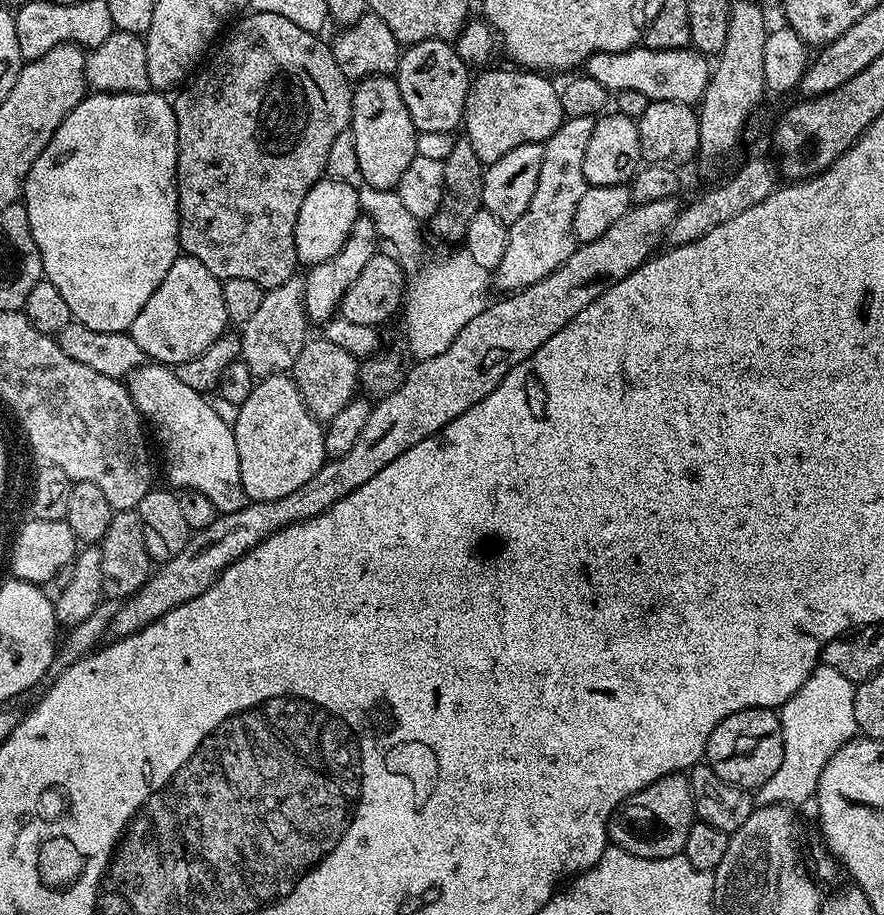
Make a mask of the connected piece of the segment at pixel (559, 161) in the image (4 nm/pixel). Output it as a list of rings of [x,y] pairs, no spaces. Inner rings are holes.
[[[567,118],[558,126],[558,130],[554,130],[551,138],[544,141],[542,171],[538,174],[538,186],[534,190],[534,198],[530,198],[530,206],[526,214],[522,214],[522,218],[508,225],[506,254],[502,254],[502,262],[498,262],[494,272],[494,280],[495,283],[496,280],[500,283],[501,293],[511,294],[546,278],[546,274],[558,270],[558,266],[562,266],[562,262],[566,262],[578,247],[576,235],[572,233],[574,210],[578,210],[578,201],[590,186],[582,174],[582,158],[586,158],[586,145],[590,143],[590,134],[595,125],[596,120],[593,118]]]

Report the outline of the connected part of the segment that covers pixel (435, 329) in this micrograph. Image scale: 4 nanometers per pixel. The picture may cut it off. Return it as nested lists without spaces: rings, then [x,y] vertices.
[[[467,250],[459,251],[442,257],[440,261],[430,261],[413,280],[411,277],[410,283],[407,285],[402,317],[404,316],[404,324],[408,327],[409,349],[407,348],[407,351],[409,353],[412,351],[416,360],[434,358],[438,354],[442,354],[442,350],[446,350],[446,346],[450,346],[450,342],[454,342],[454,338],[458,338],[458,330],[462,330],[462,326],[466,326],[466,322],[470,322],[470,318],[474,318],[490,303],[490,295],[488,296],[489,269],[478,266],[477,260]]]

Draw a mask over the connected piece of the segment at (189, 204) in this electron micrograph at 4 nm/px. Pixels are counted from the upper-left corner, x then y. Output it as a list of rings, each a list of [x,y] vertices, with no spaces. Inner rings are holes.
[[[252,10],[241,15],[227,32],[223,37],[224,45],[217,50],[216,57],[208,64],[208,69],[196,81],[193,79],[187,87],[180,90],[185,92],[177,91],[177,96],[172,100],[178,126],[176,197],[180,215],[180,246],[187,255],[198,258],[198,262],[202,262],[202,266],[206,266],[206,270],[210,270],[210,274],[214,274],[221,282],[230,278],[250,278],[250,282],[258,282],[258,286],[267,290],[274,286],[282,286],[282,282],[297,275],[294,226],[298,222],[298,210],[302,210],[302,202],[309,190],[325,175],[326,158],[330,154],[334,138],[349,131],[352,123],[353,85],[346,78],[346,74],[342,74],[338,62],[334,62],[331,47],[327,43],[323,44],[317,33],[302,30],[302,26],[294,26],[294,22],[290,22],[290,18],[282,18],[282,14]]]

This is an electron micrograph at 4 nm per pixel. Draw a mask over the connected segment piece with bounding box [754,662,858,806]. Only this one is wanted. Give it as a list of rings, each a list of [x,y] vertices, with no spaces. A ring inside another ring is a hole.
[[[823,662],[798,686],[796,693],[786,703],[780,705],[778,715],[782,726],[782,766],[774,770],[773,776],[755,789],[754,800],[757,805],[786,804],[797,806],[813,799],[822,775],[823,767],[840,747],[846,746],[858,736],[854,718],[854,694],[856,685],[826,666]]]

